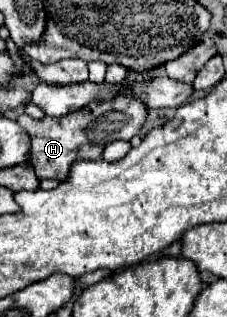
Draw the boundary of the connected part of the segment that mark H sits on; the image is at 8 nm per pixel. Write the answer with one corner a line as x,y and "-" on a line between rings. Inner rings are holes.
128,71
128,79
122,81
122,91
114,95
112,99
102,99
96,103
88,103
88,107
80,111
72,111
64,117
42,117
32,119
26,113
18,117
18,123
28,131
32,139
32,151
30,151
30,163
38,175
38,179
60,179
64,181
70,173
70,167
74,161
80,159
100,159
104,145
112,143
116,139
130,141
138,131
142,129
148,107
142,99
136,99
130,93
132,83
148,83
152,81
150,71

